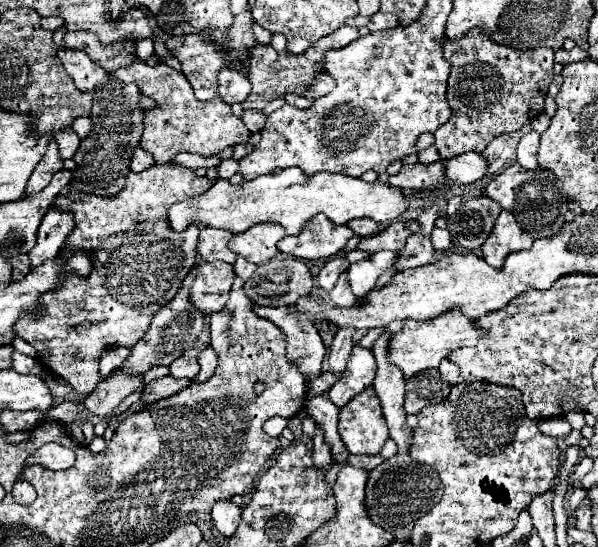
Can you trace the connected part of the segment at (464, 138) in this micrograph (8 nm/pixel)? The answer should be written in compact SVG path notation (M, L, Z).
M475 28L461 38L445 38L443 54L451 64L447 100L453 108L453 116L435 132L435 148L441 160L465 152L483 152L493 138L519 130L543 112L543 100L555 76L553 50L513 50L495 44L481 28Z

